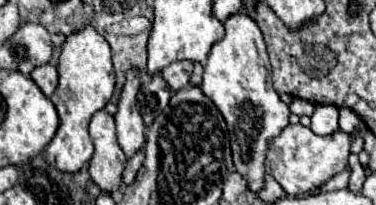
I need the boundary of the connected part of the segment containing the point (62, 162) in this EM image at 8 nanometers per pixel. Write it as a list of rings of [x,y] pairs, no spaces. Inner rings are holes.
[[[92,24],[84,26],[78,32],[72,32],[62,44],[58,76],[60,76],[60,84],[50,100],[58,110],[60,126],[52,142],[46,146],[46,160],[58,170],[78,172],[82,164],[92,158],[92,152],[94,152],[92,140],[88,134],[90,118],[94,116],[94,112],[106,106],[106,102],[114,94],[114,84],[116,84],[110,44],[106,42],[102,34],[96,32]]]

